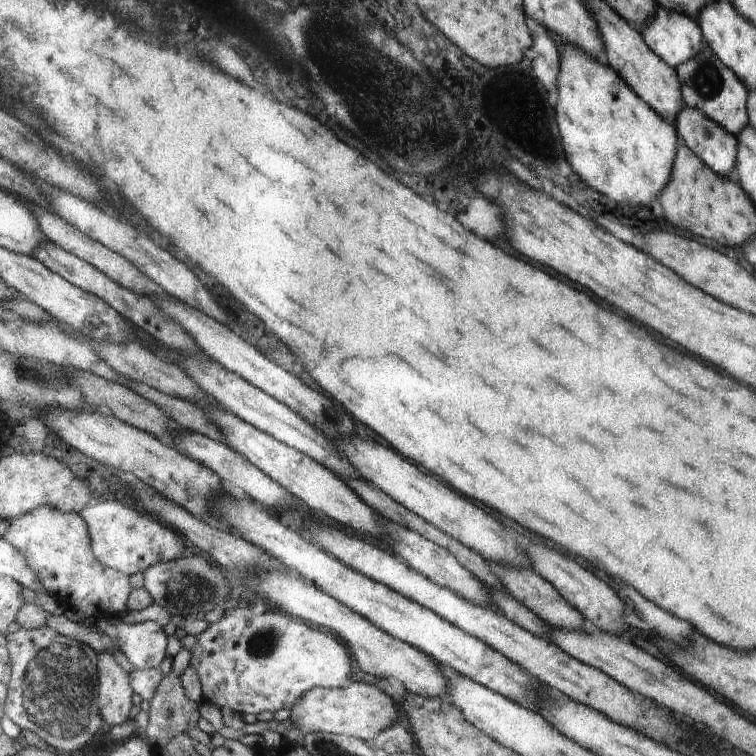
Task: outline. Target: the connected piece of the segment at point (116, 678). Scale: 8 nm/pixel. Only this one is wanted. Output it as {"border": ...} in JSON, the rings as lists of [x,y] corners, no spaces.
{"border":[[[99,653],[101,694],[100,712],[105,722],[111,726],[124,724],[130,719],[134,710],[133,680],[131,673],[126,672],[114,654]]]}

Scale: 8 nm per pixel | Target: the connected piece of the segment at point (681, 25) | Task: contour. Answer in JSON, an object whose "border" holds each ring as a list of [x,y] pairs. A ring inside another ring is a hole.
{"border":[[[662,6],[657,8],[657,11],[653,14],[653,19],[640,33],[649,48],[653,49],[674,70],[677,70],[679,64],[687,63],[687,60],[692,58],[698,51],[701,51],[702,45],[704,45],[704,33],[701,31],[701,25],[696,20],[684,13]]]}

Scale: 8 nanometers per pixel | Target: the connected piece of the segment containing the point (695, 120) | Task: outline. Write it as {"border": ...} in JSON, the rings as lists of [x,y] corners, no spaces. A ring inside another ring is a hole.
{"border":[[[682,106],[681,111],[677,114],[675,123],[677,124],[678,134],[682,137],[683,144],[693,149],[715,173],[729,179],[737,179],[734,170],[738,154],[736,136],[722,128],[710,117],[707,117],[707,114],[703,113],[699,108]]]}

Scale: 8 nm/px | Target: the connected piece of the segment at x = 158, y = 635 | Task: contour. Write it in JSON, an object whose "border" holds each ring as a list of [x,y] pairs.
{"border":[[[154,621],[145,623],[127,624],[121,622],[119,626],[102,623],[104,632],[110,633],[118,642],[119,648],[126,654],[130,662],[138,669],[153,669],[162,666],[162,662],[168,656],[168,634],[164,626]]]}

